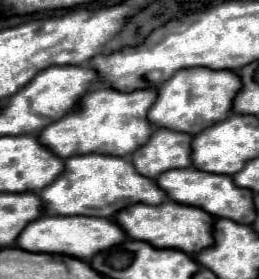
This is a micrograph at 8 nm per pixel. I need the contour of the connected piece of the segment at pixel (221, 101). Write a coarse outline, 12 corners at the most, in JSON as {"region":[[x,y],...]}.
{"region":[[181,69],[159,87],[147,119],[201,133],[233,111],[241,77]]}

